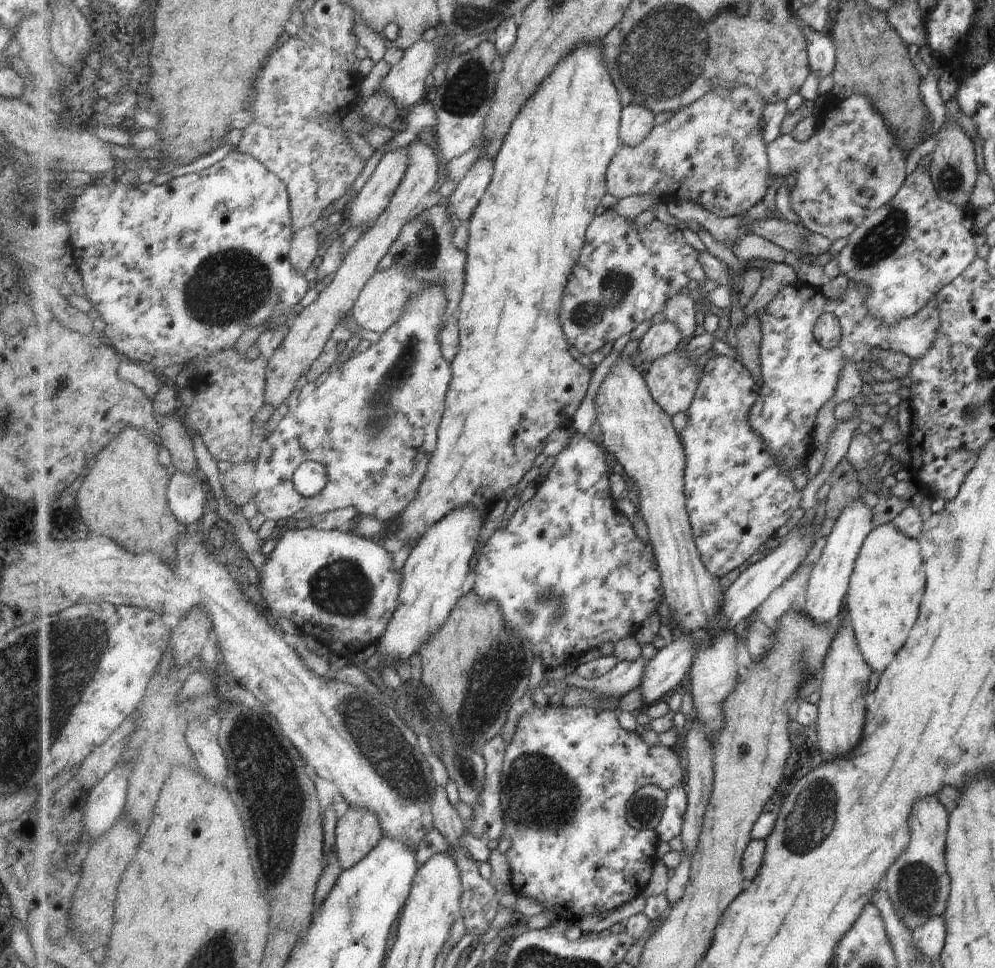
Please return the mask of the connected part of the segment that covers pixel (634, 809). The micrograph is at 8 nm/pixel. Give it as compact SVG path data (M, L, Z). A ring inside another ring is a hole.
M655 784L640 788L626 806L629 824L637 830L656 830L666 809L667 797L667 791Z

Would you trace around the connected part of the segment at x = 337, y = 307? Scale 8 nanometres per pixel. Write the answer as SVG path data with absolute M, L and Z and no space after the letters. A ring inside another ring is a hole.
M427 139L413 140L407 147L408 172L401 181L400 188L389 203L388 209L376 220L373 228L368 230L357 241L357 244L346 254L332 282L317 295L312 295L305 304L292 316L285 338L269 358L267 368L267 386L264 404L273 409L285 404L291 392L297 389L299 380L312 369L313 363L324 352L325 345L331 339L331 332L338 322L353 310L361 291L377 272L377 264L387 256L389 247L401 234L403 226L415 212L432 195L431 190L441 183L439 162L435 156L436 149L427 145Z

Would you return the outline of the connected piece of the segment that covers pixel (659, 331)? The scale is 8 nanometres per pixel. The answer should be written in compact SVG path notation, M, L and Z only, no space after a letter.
M664 320L660 324L650 326L640 339L636 352L640 354L641 360L653 362L679 348L681 339L679 327L671 321Z

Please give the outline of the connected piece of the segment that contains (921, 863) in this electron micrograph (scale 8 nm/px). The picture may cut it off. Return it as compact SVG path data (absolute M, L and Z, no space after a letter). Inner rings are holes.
M921 798L913 806L909 818L909 844L905 852L895 860L885 874L885 892L897 918L913 932L924 921L933 916L942 916L946 907L949 890L949 877L944 863L945 826L947 812L935 798Z

